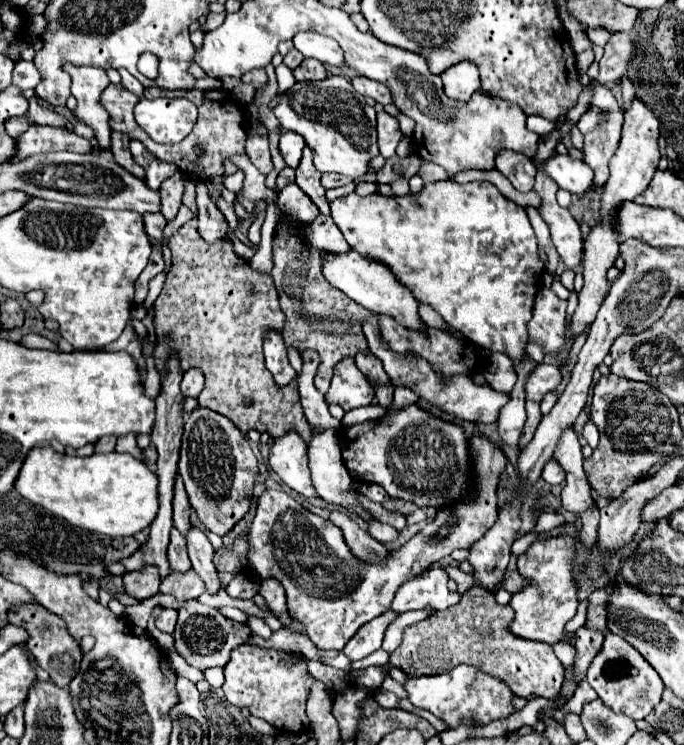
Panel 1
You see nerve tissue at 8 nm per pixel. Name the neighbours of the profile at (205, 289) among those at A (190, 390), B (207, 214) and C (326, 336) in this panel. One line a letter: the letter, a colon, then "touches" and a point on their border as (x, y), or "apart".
A: touches (203, 377)
B: touches (204, 239)
C: touches (279, 301)

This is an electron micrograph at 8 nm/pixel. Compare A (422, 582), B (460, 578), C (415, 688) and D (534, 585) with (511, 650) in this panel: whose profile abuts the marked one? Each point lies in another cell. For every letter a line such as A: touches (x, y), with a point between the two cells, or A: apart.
A: touches (450, 606)
B: touches (468, 588)
C: touches (467, 664)
D: touches (520, 636)

